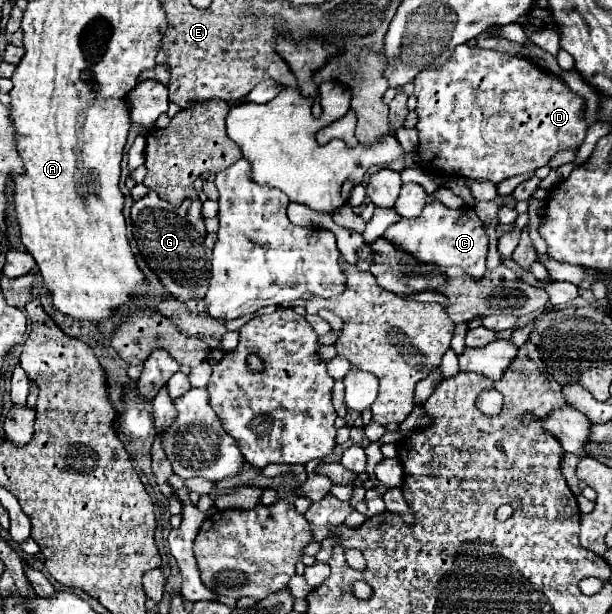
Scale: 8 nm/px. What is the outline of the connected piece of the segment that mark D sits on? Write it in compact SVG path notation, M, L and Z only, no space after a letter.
M462 44L438 70L422 70L414 78L418 98L418 166L432 172L464 176L476 182L502 182L516 174L546 166L548 160L566 148L578 148L586 136L584 100L556 76L542 72L534 62L498 50L482 50Z

